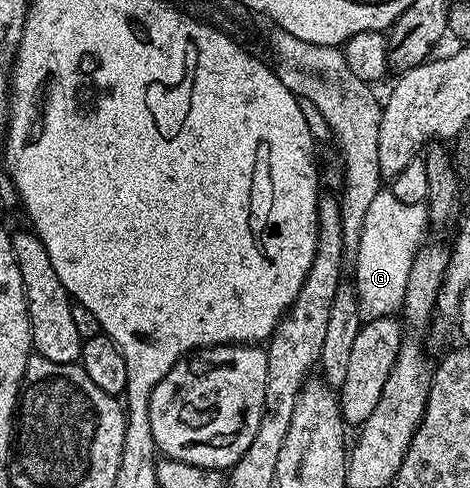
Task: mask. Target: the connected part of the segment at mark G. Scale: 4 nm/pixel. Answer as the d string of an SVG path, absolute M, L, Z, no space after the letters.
M381 187L376 198L369 203L368 214L365 215L364 226L362 227L362 233L359 236L358 251L353 258L353 264L355 264L355 285L353 284L353 291L358 299L358 315L361 323L371 322L373 319L377 318L394 316L402 308L405 289L408 286L409 273L412 270L413 259L415 258L416 251L422 248L422 245L426 240L424 237L426 231L429 231L428 222L429 212L424 204L402 204L396 199L389 187Z

